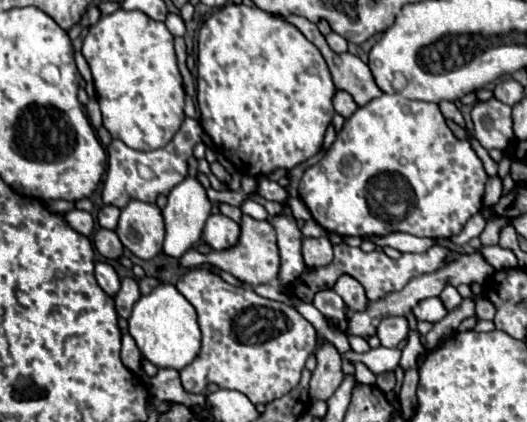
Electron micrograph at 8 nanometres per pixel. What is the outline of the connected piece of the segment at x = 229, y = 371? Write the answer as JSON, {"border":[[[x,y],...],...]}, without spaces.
{"border":[[[204,268],[184,274],[178,280],[176,288],[196,308],[198,324],[202,330],[202,348],[196,360],[180,370],[182,386],[186,392],[202,394],[206,390],[206,384],[214,382],[224,390],[238,390],[246,394],[252,404],[270,404],[276,398],[282,398],[298,384],[304,364],[310,352],[314,352],[316,348],[316,330],[296,308],[284,302],[262,298],[252,288],[230,286],[220,276]]]}

